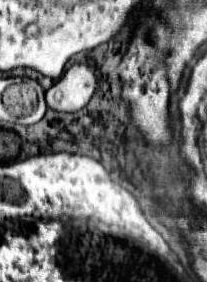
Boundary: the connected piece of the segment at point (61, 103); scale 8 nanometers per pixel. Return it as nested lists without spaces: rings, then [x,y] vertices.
[[[73,65],[45,93],[47,107],[59,113],[79,111],[89,103],[95,87],[97,87],[97,79],[87,65]]]

